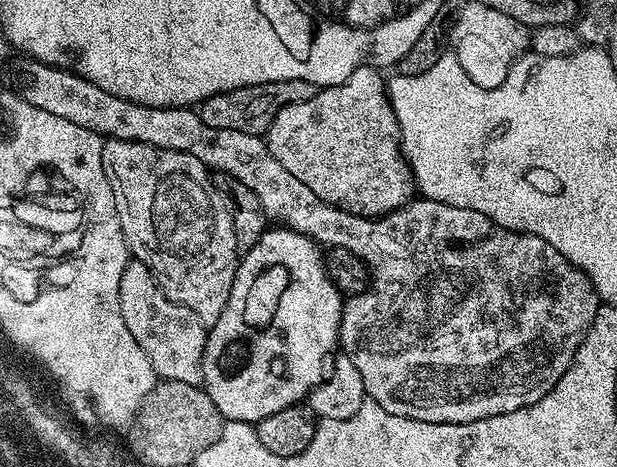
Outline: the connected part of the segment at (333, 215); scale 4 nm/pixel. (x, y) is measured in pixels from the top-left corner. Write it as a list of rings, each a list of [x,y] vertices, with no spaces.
[[[27,57],[21,58],[20,68],[17,69],[16,75],[20,78],[19,94],[23,95],[26,102],[34,105],[38,109],[46,109],[46,113],[54,113],[54,117],[62,117],[74,125],[84,129],[90,129],[95,135],[104,139],[122,139],[124,141],[138,141],[146,145],[154,145],[162,149],[174,149],[175,151],[185,151],[190,153],[190,157],[198,157],[204,166],[213,172],[221,171],[224,175],[229,175],[229,180],[246,185],[246,189],[254,189],[254,197],[262,201],[264,213],[269,220],[277,224],[288,227],[292,231],[302,233],[310,237],[318,245],[325,248],[341,247],[350,249],[357,257],[368,266],[370,276],[370,293],[363,295],[353,295],[344,304],[344,312],[340,318],[340,341],[339,346],[347,358],[354,361],[354,369],[362,373],[362,385],[364,394],[371,402],[382,405],[390,413],[398,417],[406,417],[414,421],[430,421],[431,423],[469,423],[478,421],[486,417],[498,417],[502,413],[514,413],[514,409],[522,409],[537,403],[566,373],[568,368],[576,362],[576,354],[586,337],[586,333],[592,328],[592,322],[596,316],[598,306],[598,296],[594,285],[582,273],[573,267],[554,245],[550,245],[542,237],[537,235],[527,235],[517,231],[507,231],[502,229],[490,217],[482,217],[482,213],[474,213],[474,209],[458,209],[454,205],[442,205],[442,201],[425,199],[423,197],[413,198],[412,202],[405,207],[398,208],[397,211],[391,211],[388,215],[373,217],[370,215],[351,215],[349,211],[338,209],[318,197],[298,177],[286,173],[278,161],[270,153],[267,142],[261,136],[242,133],[234,129],[214,129],[202,121],[202,117],[195,110],[186,107],[151,107],[150,105],[138,105],[134,101],[126,101],[122,97],[114,97],[114,93],[106,93],[106,89],[98,89],[94,81],[86,81],[80,75],[73,71],[64,71],[61,67],[52,67],[48,63],[38,63],[35,59]]]

